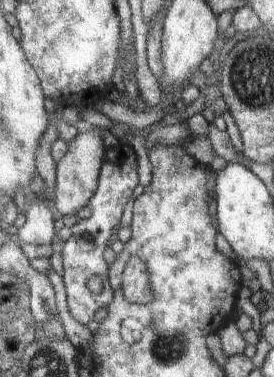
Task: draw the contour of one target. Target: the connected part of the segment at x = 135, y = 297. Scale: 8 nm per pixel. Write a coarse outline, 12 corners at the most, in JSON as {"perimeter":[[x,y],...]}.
{"perimeter":[[132,256],[121,276],[129,303],[153,301],[147,265]]}

